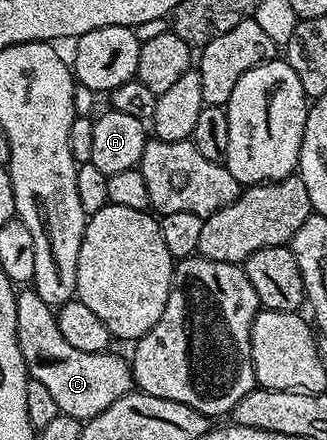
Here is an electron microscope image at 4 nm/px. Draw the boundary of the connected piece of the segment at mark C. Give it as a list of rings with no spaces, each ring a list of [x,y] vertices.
[[[33,288],[23,289],[26,290],[16,296],[16,339],[20,343],[20,355],[24,355],[27,374],[44,383],[52,399],[56,399],[59,413],[67,413],[85,423],[135,388],[132,365],[127,358],[125,361],[117,357],[114,351],[89,353],[72,347],[72,343],[60,335],[55,310],[46,305]]]

